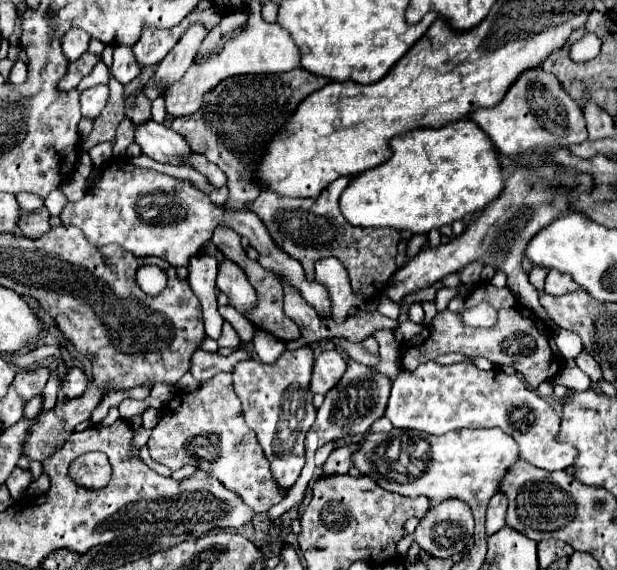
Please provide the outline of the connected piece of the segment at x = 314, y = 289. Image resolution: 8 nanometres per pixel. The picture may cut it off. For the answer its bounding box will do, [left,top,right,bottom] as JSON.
[61,159,331,317]

